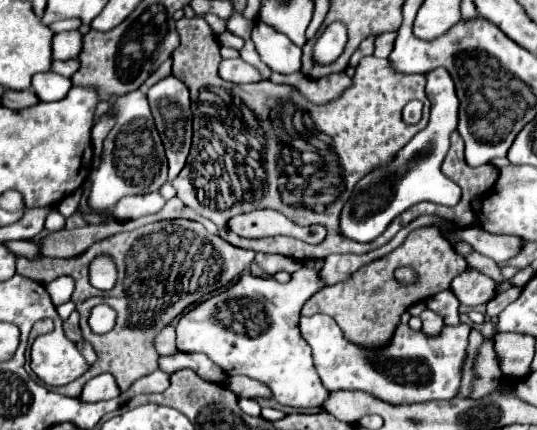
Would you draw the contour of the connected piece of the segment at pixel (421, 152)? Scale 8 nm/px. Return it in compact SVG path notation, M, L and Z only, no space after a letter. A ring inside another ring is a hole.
M444 68L430 70L426 74L426 80L426 96L432 104L430 122L402 148L402 152L398 152L398 158L390 162L388 168L376 168L356 184L350 200L344 204L340 214L340 230L350 240L376 240L398 214L419 202L430 201L451 207L461 198L461 189L440 172L440 164L450 148L450 132L458 122L458 98L454 92L454 82Z

